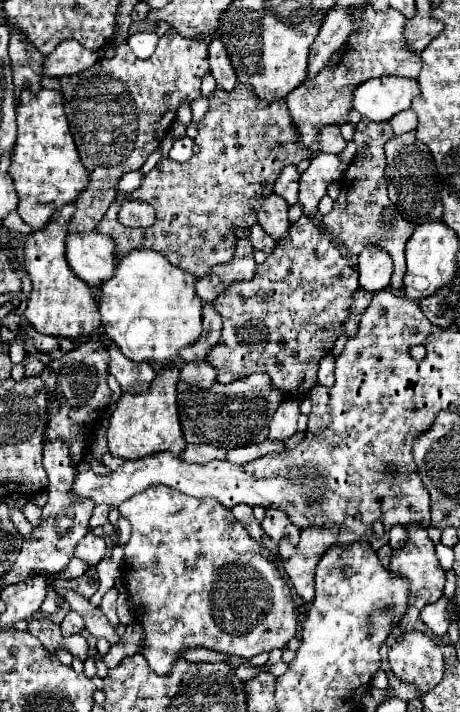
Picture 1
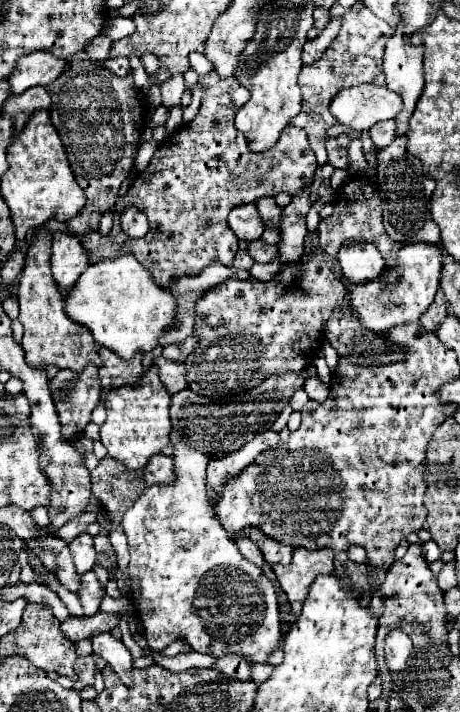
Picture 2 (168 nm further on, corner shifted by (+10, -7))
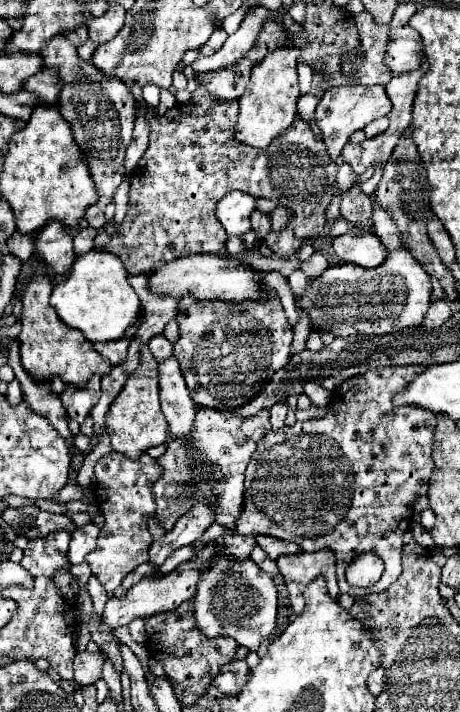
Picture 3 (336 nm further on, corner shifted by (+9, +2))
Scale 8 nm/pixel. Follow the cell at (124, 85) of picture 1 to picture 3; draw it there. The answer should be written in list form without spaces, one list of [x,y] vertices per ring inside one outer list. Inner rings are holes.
[[[55,36],[47,44],[47,48],[41,50],[41,54],[43,54],[45,66],[57,70],[57,76],[61,80],[61,94],[59,94],[57,108],[69,122],[73,138],[87,158],[89,174],[91,174],[91,180],[95,182],[99,202],[87,208],[85,220],[89,222],[89,226],[99,228],[105,222],[103,220],[105,208],[99,208],[99,206],[105,206],[113,200],[113,194],[117,192],[119,184],[125,178],[123,160],[125,160],[125,150],[131,142],[133,124],[137,116],[135,98],[131,96],[131,92],[121,80],[115,80],[113,76],[103,76],[103,72],[95,68],[95,64],[79,60],[77,48],[65,36]]]

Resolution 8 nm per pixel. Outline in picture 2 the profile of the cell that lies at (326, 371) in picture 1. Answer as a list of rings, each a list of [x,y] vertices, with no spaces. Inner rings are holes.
[[[312,377],[304,383],[304,391],[308,393],[310,399],[318,401],[318,403],[324,403],[326,397],[328,397],[328,387],[318,379],[318,377]]]

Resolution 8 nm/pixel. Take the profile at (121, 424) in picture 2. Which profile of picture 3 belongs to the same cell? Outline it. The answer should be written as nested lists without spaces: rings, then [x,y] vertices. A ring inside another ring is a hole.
[[[141,346],[141,362],[139,368],[127,378],[123,392],[111,404],[105,420],[105,430],[111,436],[111,446],[115,452],[125,456],[141,456],[147,448],[163,444],[167,440],[167,420],[159,406],[159,362],[151,354],[147,346]]]

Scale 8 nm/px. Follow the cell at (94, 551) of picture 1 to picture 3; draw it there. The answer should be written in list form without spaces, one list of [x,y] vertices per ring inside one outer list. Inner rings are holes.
[[[85,524],[81,528],[75,528],[69,542],[69,560],[71,564],[81,564],[89,552],[95,550],[99,536],[99,528],[95,524]]]

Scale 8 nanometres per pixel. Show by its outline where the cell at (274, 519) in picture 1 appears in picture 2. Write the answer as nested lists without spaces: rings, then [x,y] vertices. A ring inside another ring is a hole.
[[[250,529],[250,539],[258,545],[258,549],[262,551],[266,563],[286,565],[286,563],[292,561],[294,549],[290,549],[286,545],[278,545],[278,541],[270,541],[270,537],[262,537],[262,533],[258,533],[258,529]]]

